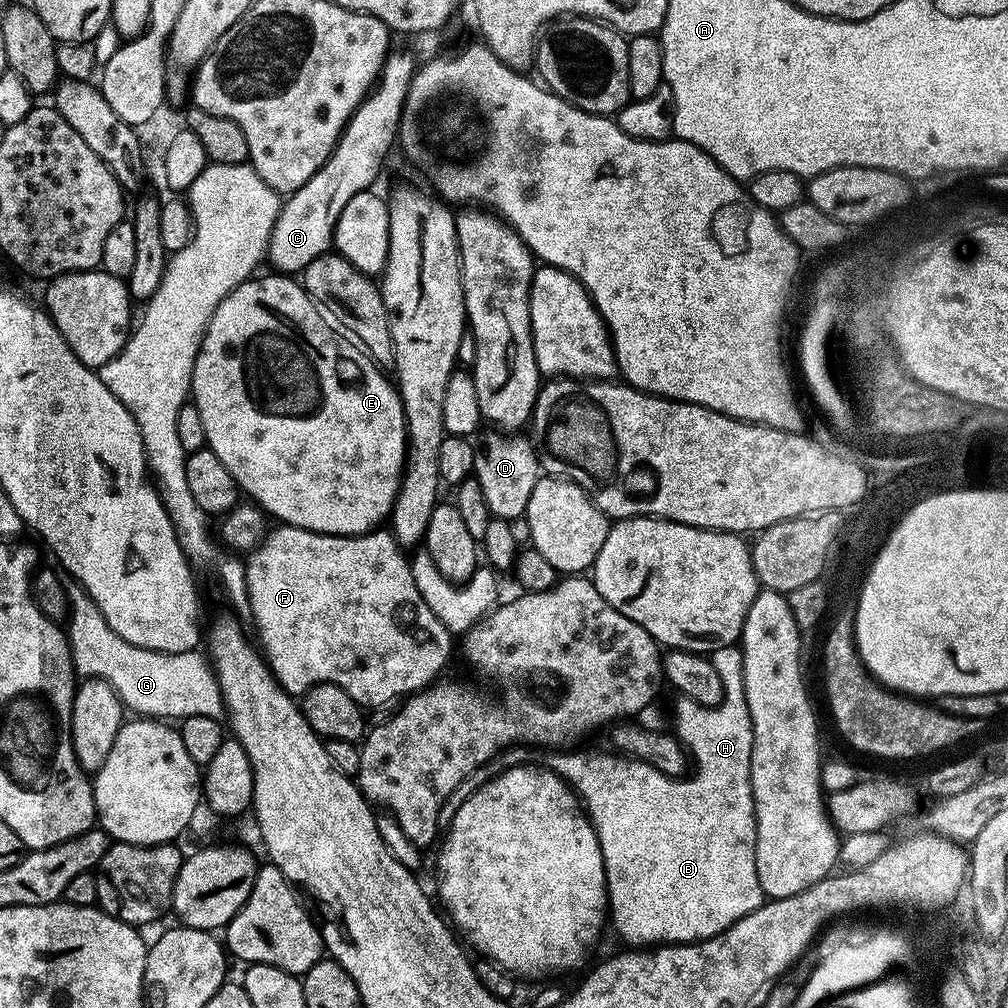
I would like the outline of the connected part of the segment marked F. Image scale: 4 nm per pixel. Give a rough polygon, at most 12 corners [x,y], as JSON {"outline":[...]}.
{"outline":[[276,526],[244,566],[280,687],[365,709],[453,633],[388,530]]}

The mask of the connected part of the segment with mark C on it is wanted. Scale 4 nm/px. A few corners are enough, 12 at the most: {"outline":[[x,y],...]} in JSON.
{"outline":[[389,51],[328,161],[281,203],[266,257],[303,273],[384,168],[417,67]]}

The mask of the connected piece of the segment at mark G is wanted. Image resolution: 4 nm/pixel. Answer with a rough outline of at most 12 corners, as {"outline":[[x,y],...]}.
{"outline":[[63,587],[81,677],[111,682],[140,718],[219,717],[203,651],[155,652]]}

